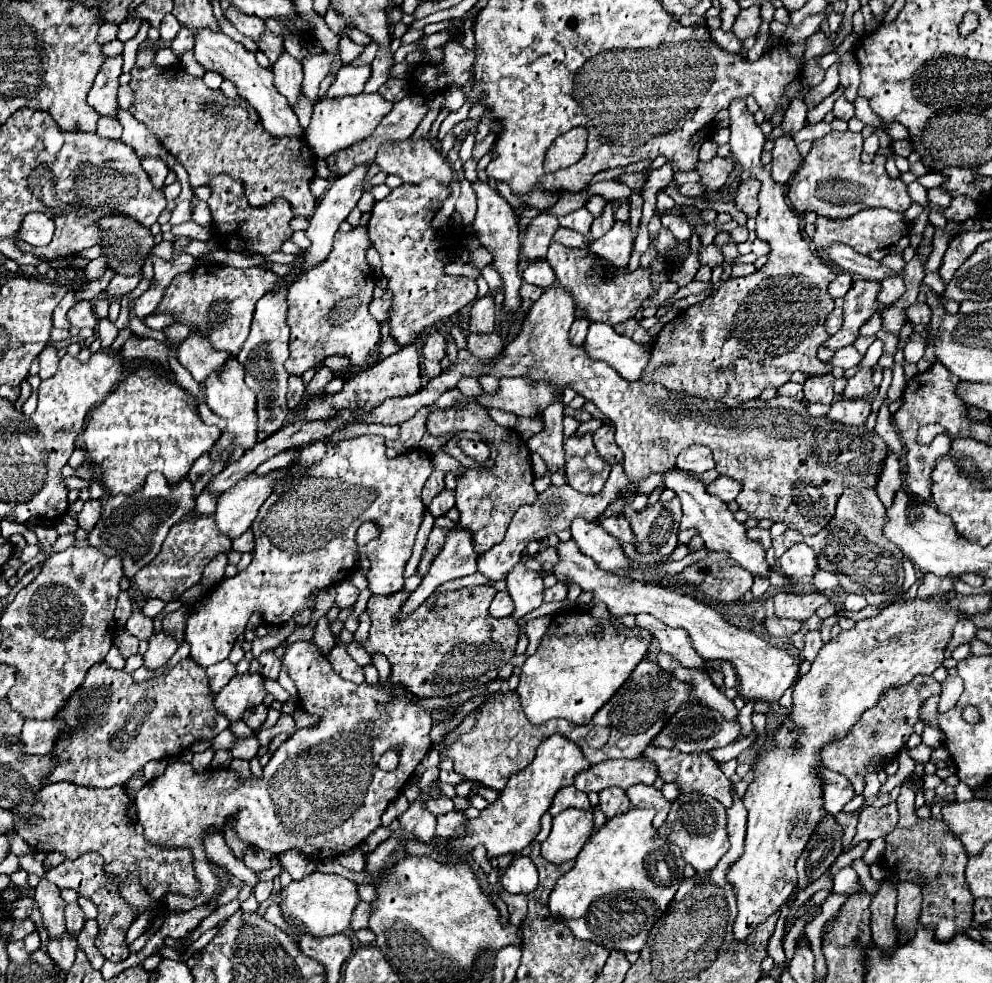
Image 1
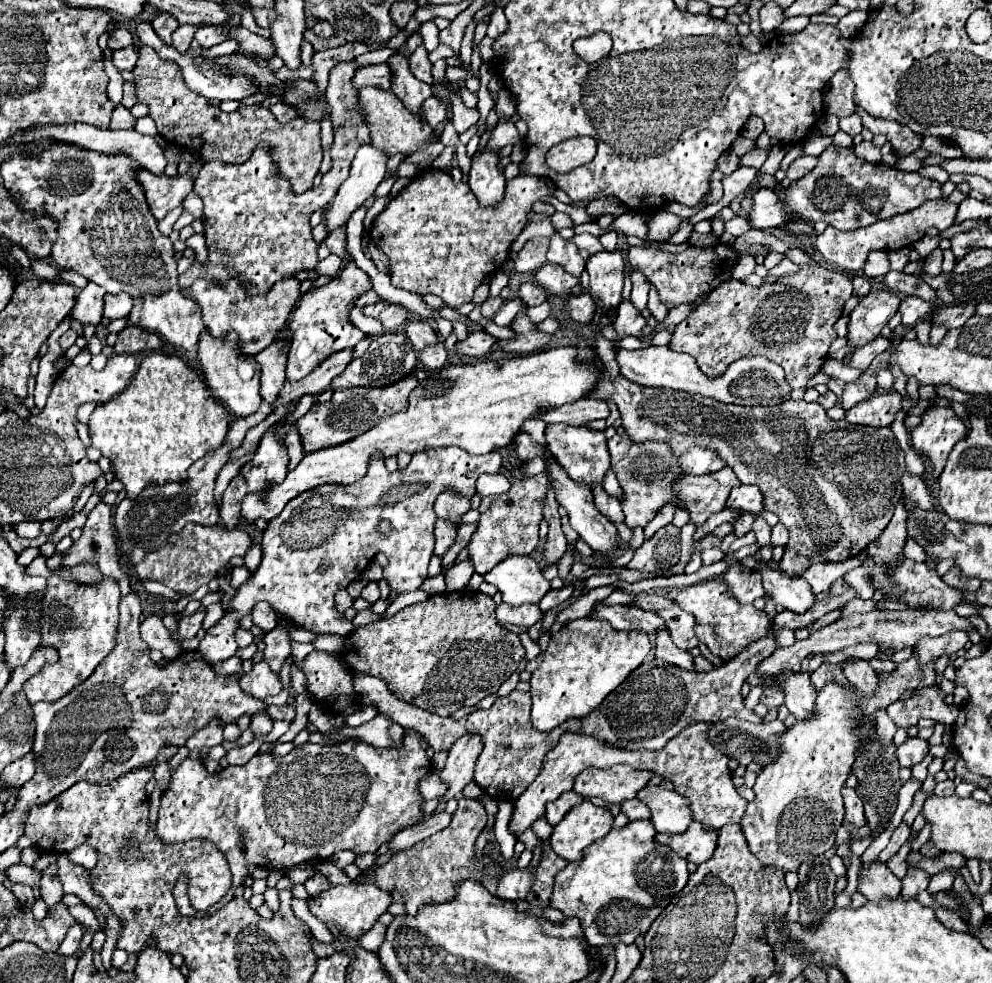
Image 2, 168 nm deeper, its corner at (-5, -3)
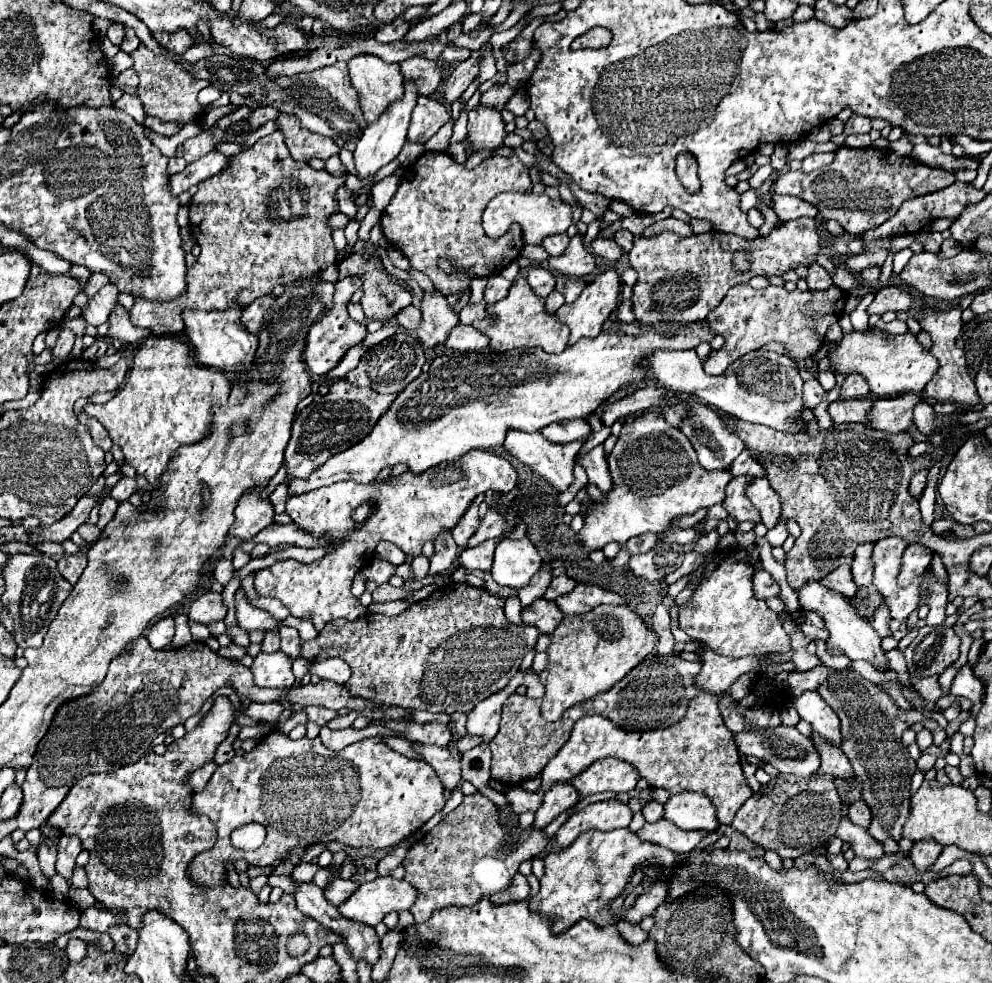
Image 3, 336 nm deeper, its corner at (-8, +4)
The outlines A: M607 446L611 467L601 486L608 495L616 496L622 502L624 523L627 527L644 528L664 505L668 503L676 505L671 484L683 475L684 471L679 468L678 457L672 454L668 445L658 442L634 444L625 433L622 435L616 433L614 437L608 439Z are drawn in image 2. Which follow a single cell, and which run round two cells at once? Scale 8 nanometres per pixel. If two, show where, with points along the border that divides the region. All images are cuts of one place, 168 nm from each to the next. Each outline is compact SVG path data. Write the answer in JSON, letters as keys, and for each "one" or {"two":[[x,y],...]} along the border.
{"A":{"two":[[609,468],[613,471],[622,489],[624,496],[622,501]]}}

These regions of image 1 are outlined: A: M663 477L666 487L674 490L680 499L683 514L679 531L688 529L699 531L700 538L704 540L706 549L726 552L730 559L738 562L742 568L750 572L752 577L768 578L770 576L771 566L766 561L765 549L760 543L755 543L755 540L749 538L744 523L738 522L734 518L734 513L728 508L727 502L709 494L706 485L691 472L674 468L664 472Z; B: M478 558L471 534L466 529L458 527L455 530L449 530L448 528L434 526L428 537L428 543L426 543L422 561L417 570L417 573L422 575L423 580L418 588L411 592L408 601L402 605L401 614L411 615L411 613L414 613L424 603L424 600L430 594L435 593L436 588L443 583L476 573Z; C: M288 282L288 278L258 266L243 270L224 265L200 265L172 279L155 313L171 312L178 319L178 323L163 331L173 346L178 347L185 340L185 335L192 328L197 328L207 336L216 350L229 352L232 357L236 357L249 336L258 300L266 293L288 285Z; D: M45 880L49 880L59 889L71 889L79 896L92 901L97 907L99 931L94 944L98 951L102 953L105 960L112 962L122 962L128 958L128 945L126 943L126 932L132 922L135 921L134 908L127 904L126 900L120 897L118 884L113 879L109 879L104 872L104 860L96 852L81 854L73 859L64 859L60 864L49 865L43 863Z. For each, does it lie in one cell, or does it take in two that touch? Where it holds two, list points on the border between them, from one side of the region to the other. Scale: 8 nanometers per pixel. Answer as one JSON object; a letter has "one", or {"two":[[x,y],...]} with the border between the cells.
{"A":"one","B":{"two":[[449,530],[446,533],[445,542],[434,556],[423,577]]},"C":"one","D":"one"}

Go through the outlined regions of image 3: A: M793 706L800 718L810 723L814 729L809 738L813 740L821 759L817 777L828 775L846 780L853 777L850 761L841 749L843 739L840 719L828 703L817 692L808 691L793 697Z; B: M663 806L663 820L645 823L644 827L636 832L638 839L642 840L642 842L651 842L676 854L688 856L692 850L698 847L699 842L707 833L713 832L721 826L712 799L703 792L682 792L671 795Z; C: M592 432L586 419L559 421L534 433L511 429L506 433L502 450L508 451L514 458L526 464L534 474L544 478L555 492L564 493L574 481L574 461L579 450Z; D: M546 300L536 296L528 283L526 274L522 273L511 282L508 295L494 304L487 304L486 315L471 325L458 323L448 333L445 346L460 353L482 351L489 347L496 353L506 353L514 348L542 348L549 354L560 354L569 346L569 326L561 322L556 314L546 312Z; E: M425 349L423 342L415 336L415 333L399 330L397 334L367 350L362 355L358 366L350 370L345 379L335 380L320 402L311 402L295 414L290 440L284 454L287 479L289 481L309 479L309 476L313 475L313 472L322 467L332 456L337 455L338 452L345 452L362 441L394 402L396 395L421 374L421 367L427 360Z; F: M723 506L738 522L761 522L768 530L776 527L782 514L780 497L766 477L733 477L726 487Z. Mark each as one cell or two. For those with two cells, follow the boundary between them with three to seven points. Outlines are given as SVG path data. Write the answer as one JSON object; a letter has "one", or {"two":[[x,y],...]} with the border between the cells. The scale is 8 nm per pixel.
{"A":{"two":[[813,730],[827,740],[840,748]]},"B":{"two":[[664,819],[669,819],[675,825],[684,829],[697,829],[707,832]]},"C":{"two":[[541,430],[548,439],[557,443],[565,443],[587,437]]},"D":{"two":[[471,326],[478,329],[486,337],[489,346]]},"E":{"two":[[344,379],[347,379],[354,385],[367,386],[378,392],[396,394]]},"F":{"two":[[753,479],[747,486],[745,493],[757,510],[761,521]]}}

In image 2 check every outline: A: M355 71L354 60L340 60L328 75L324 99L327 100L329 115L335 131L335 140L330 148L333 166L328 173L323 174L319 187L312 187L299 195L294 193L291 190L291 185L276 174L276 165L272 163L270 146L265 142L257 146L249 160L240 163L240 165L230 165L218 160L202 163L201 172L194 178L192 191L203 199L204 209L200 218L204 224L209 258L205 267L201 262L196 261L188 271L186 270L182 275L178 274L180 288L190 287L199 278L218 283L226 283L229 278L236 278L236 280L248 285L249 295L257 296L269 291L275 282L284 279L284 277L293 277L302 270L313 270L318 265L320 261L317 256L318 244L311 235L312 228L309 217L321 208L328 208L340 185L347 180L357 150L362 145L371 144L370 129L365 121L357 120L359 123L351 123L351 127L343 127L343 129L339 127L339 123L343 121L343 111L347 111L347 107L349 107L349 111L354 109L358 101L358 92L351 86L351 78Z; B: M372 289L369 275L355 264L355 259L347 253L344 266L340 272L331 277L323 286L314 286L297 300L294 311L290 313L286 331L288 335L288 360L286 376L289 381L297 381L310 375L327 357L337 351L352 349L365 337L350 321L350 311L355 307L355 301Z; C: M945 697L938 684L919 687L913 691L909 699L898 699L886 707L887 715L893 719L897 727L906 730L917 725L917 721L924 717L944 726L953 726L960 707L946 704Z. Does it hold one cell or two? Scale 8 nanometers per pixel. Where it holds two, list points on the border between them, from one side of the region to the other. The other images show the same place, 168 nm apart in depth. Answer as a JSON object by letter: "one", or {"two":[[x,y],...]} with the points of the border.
{"A":"one","B":"one","C":"one"}

